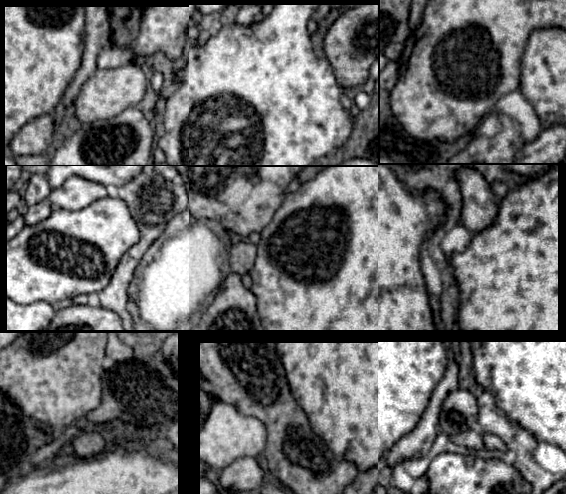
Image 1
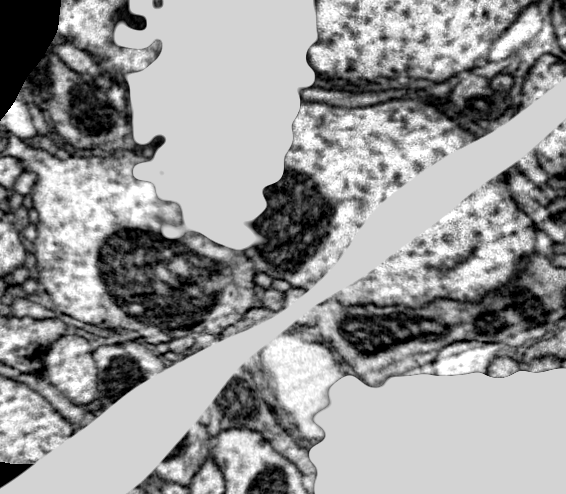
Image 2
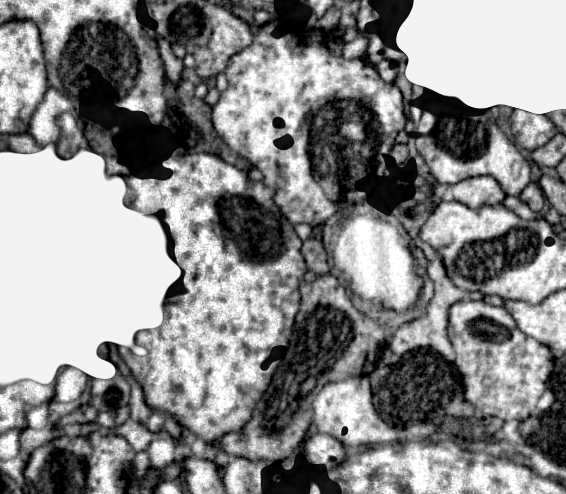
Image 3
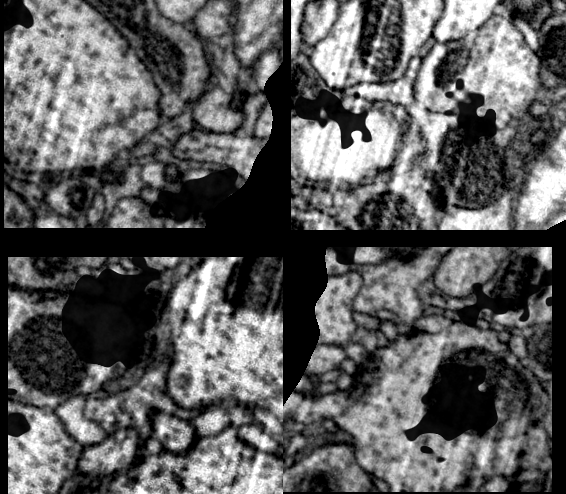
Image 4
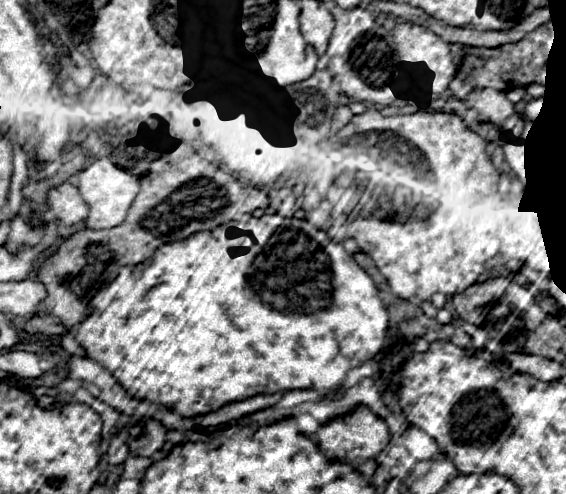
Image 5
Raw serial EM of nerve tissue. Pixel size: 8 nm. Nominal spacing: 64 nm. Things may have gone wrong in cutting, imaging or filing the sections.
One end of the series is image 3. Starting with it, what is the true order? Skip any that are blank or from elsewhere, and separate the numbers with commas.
3, 4, 1, 5, 2

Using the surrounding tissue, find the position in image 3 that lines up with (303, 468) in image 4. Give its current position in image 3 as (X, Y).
(208, 10)

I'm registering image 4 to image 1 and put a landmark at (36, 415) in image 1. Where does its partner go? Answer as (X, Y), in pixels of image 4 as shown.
(534, 76)

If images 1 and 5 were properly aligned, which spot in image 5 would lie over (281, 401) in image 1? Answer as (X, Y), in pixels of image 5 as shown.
(149, 244)

